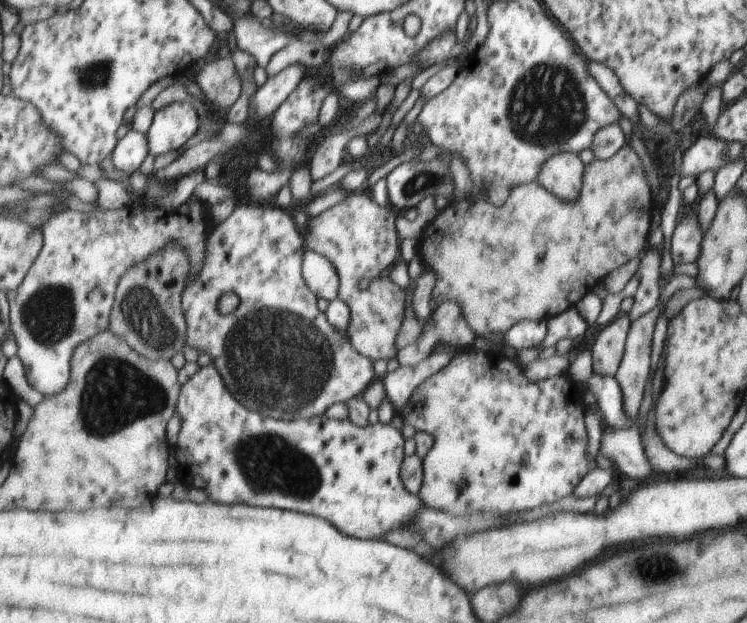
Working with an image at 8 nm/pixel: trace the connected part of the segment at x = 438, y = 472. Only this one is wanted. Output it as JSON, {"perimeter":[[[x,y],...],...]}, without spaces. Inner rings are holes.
{"perimeter":[[[468,350],[468,352],[462,352],[456,358],[452,358],[442,370],[428,377],[420,386],[417,386],[406,406],[402,410],[398,410],[396,414],[404,420],[404,423],[412,425],[416,431],[424,430],[434,438],[434,444],[424,458],[424,482],[421,484],[421,491],[418,494],[421,500],[425,502],[428,508],[453,513],[454,516],[466,516],[484,512],[484,510],[496,510],[496,512],[502,512],[502,514],[534,510],[542,504],[552,504],[552,502],[572,494],[580,486],[581,480],[594,468],[598,468],[596,458],[590,458],[587,452],[589,436],[584,422],[584,410],[581,393],[570,374],[563,372],[547,380],[532,383],[526,378],[526,368],[523,368],[523,364],[512,359],[505,359],[500,351]],[[461,481],[465,483],[463,490],[458,489]]]}

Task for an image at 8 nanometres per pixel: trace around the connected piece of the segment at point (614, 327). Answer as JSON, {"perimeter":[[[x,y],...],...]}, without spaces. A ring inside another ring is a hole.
{"perimeter":[[[616,311],[614,320],[600,330],[592,348],[593,372],[598,376],[614,377],[620,370],[629,323],[627,313]]]}

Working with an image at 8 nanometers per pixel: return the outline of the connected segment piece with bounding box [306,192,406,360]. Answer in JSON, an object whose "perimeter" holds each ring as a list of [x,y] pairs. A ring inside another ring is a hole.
{"perimeter":[[[352,192],[340,204],[334,204],[318,216],[311,217],[306,228],[308,249],[325,256],[332,262],[339,278],[338,299],[350,310],[347,331],[353,347],[370,357],[370,360],[397,358],[397,333],[404,320],[405,292],[390,280],[394,260],[400,256],[400,242],[396,232],[396,216],[370,200],[366,194]],[[368,280],[368,288],[360,288],[360,282]]]}

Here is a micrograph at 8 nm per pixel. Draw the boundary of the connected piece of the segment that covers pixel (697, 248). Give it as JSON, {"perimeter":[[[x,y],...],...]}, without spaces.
{"perimeter":[[[687,209],[688,216],[676,225],[671,243],[670,256],[674,264],[696,262],[704,246],[704,236],[698,220],[698,211]]]}

